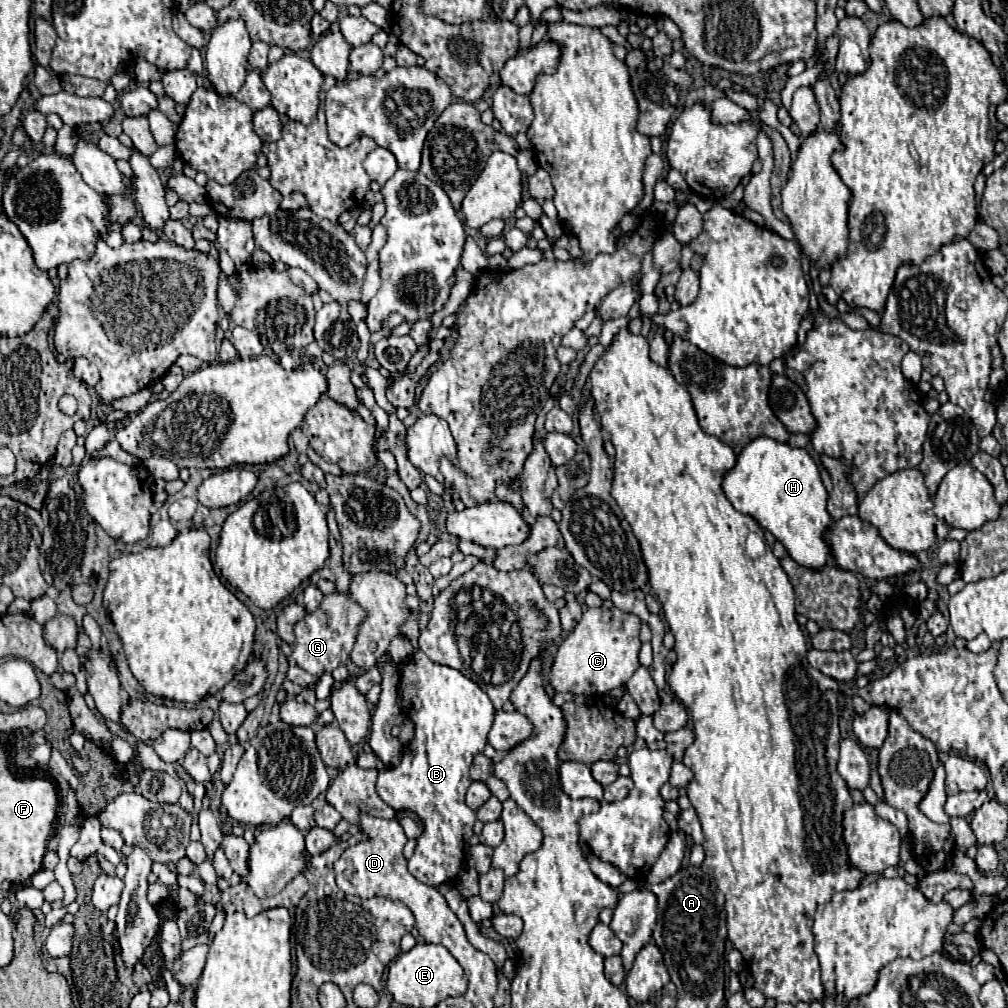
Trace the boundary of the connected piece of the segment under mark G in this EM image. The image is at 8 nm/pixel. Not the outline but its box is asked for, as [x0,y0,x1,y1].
[292,592,366,676]

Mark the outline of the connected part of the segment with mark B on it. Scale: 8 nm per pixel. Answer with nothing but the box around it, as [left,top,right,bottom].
[376,610,496,886]

